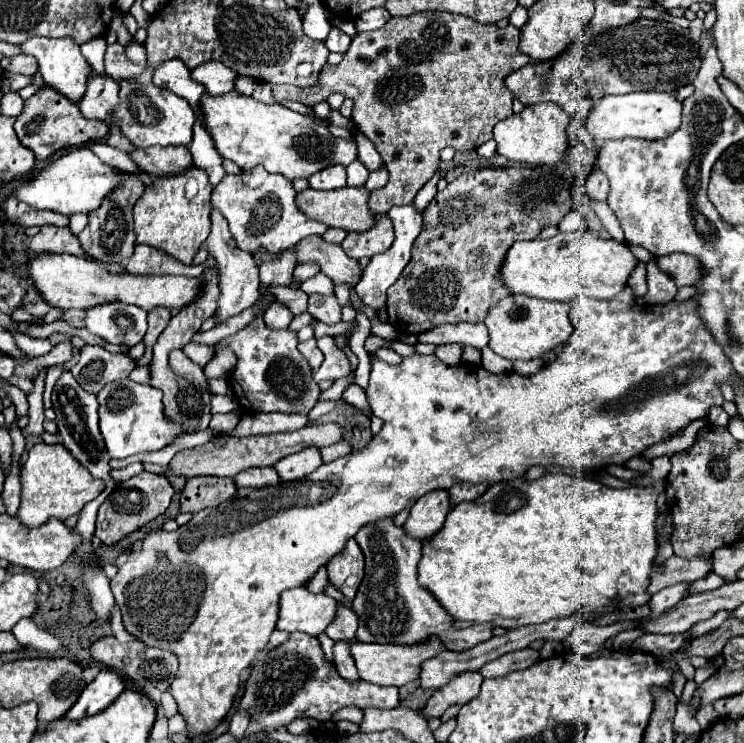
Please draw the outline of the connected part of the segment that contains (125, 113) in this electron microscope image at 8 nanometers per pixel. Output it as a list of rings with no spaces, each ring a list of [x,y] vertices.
[[[121,82],[119,92],[119,130],[125,134],[131,144],[137,148],[149,146],[189,146],[193,138],[195,116],[191,106],[187,106],[185,98],[171,94],[169,90],[157,88],[155,84],[139,84],[139,82]]]

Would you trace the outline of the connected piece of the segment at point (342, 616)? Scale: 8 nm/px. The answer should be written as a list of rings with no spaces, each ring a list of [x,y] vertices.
[[[339,606],[339,618],[335,618],[335,622],[331,622],[331,626],[327,626],[325,634],[339,642],[339,640],[353,640],[355,638],[355,630],[357,630],[357,616],[353,610]]]

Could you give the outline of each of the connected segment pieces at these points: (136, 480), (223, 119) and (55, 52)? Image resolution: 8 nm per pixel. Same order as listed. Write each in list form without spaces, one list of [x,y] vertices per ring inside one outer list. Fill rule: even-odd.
[[[141,472],[137,476],[133,476],[127,482],[121,482],[109,496],[107,500],[101,504],[99,514],[97,514],[97,524],[95,524],[95,536],[103,542],[103,544],[117,544],[119,540],[123,540],[127,534],[139,530],[141,526],[149,524],[151,520],[155,520],[157,516],[161,516],[173,498],[175,490],[169,484],[169,480],[165,476],[159,474],[151,474],[151,472]]]
[[[205,92],[203,110],[207,110],[207,130],[211,130],[219,154],[235,162],[239,168],[265,166],[273,174],[283,174],[287,180],[295,180],[309,178],[333,164],[349,166],[357,160],[355,138],[335,138],[327,126],[279,104],[261,104],[253,98],[239,96],[237,92],[223,96],[209,96]]]
[[[29,38],[25,44],[21,44],[21,48],[25,50],[25,54],[31,54],[37,58],[39,72],[47,86],[51,86],[59,94],[67,96],[75,104],[81,102],[79,98],[83,98],[83,94],[85,94],[87,80],[91,76],[91,68],[87,64],[87,60],[83,58],[79,46],[75,42],[71,42],[71,38]]]

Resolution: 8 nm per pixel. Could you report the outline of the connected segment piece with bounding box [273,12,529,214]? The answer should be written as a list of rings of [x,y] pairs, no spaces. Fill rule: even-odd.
[[[423,12],[415,16],[389,18],[387,24],[373,32],[361,32],[353,38],[349,52],[339,66],[325,66],[315,86],[297,88],[289,84],[273,86],[277,100],[295,100],[314,106],[327,101],[332,93],[345,94],[355,102],[351,120],[375,144],[389,170],[385,188],[371,192],[371,210],[385,214],[391,206],[413,202],[415,194],[431,174],[437,172],[439,152],[447,146],[457,152],[473,152],[493,138],[493,126],[513,114],[511,94],[503,86],[503,78],[529,62],[519,54],[519,30],[515,26],[497,28],[495,24],[479,24],[471,18],[451,12]]]

